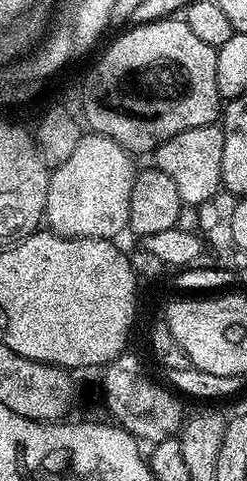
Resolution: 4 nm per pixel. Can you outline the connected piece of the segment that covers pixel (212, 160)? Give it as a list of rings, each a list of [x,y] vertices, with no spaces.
[[[213,123],[194,127],[174,135],[168,141],[163,141],[154,150],[155,168],[170,175],[174,187],[178,187],[181,202],[188,207],[204,207],[207,201],[212,201],[222,189],[222,145],[224,130],[219,124]]]

